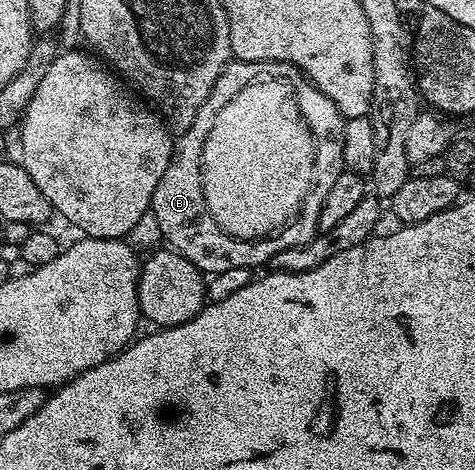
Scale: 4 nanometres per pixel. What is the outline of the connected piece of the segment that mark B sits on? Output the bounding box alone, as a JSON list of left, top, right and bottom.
[150,58,346,276]

